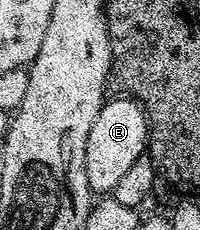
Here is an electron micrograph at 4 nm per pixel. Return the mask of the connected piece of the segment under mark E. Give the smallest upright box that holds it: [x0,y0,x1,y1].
[87,96,149,196]

